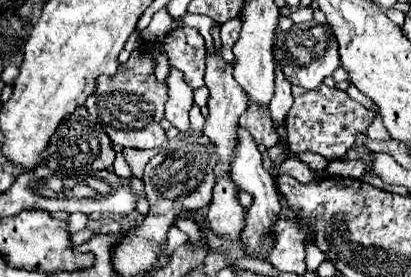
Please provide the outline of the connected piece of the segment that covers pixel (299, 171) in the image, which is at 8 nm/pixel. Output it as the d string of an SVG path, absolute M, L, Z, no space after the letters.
M286 159L286 161L280 163L280 167L278 165L272 167L272 171L274 173L288 173L288 175L296 177L298 181L312 181L314 179L310 167L306 163L302 163L302 161L298 161L298 159Z

